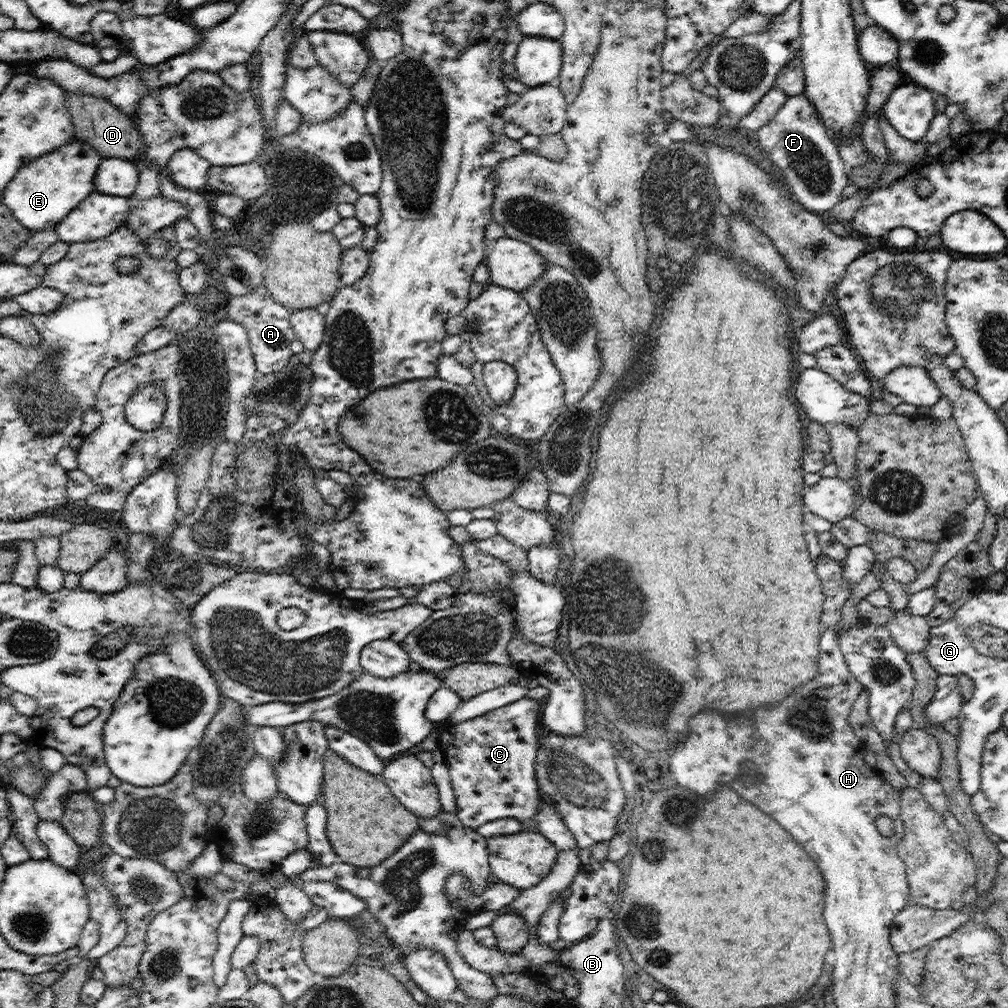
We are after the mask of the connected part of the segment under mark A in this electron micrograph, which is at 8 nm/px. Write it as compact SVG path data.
M260 283L252 292L233 297L227 304L227 318L241 324L248 333L258 374L274 374L290 362L293 352L291 342L297 338L289 321L290 310L276 302L268 289Z

